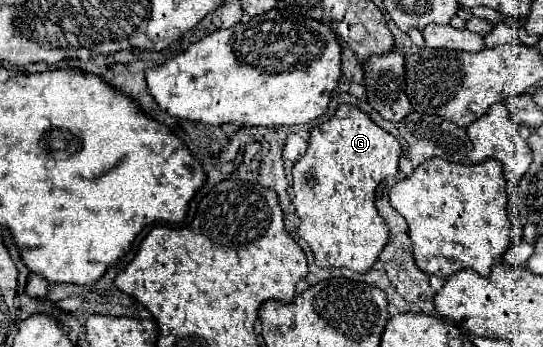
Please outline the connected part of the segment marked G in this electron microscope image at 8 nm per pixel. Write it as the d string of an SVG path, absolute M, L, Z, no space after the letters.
M340 105L328 123L322 123L310 131L308 151L292 167L292 203L296 215L300 217L298 235L312 249L318 267L346 267L356 273L366 273L378 261L378 255L388 243L388 225L374 205L374 191L384 177L398 173L400 155L402 147L398 139L352 105Z

